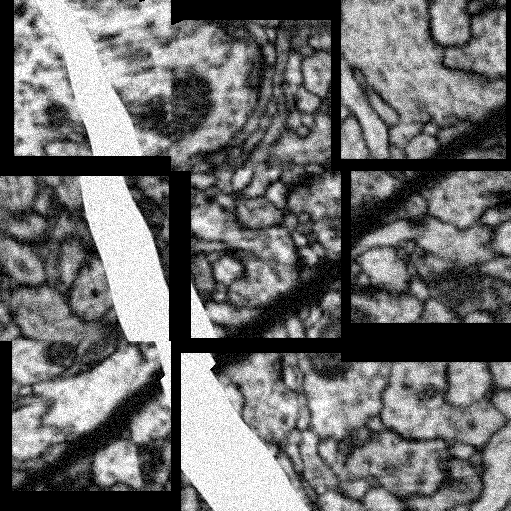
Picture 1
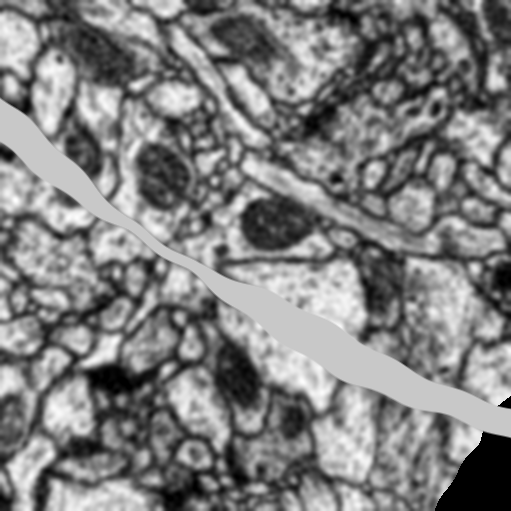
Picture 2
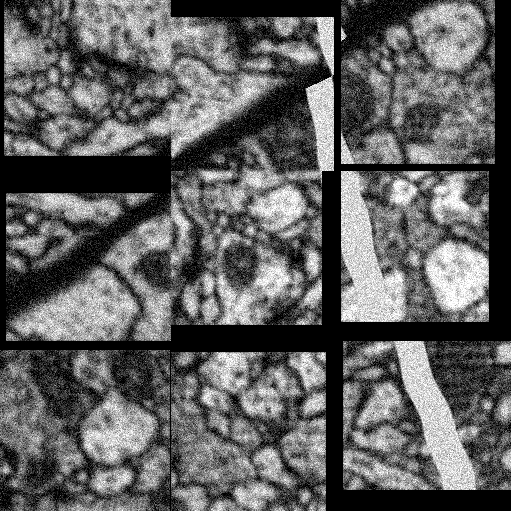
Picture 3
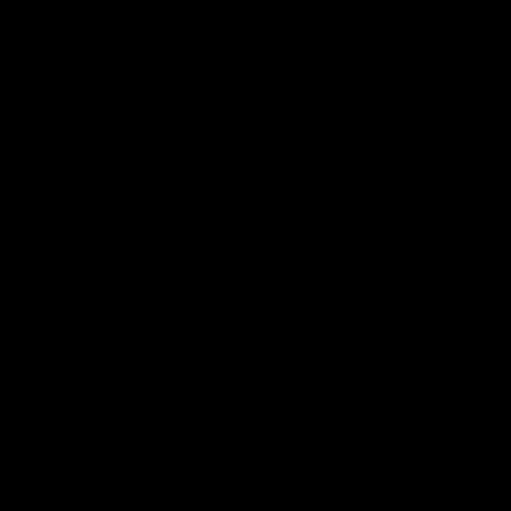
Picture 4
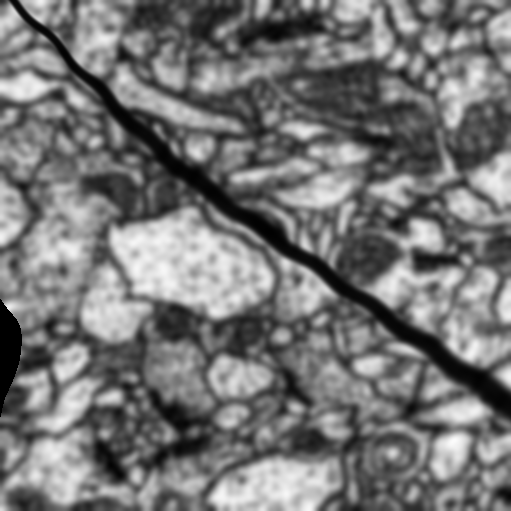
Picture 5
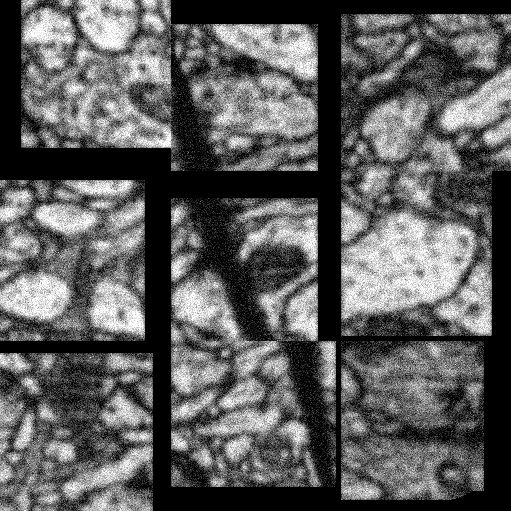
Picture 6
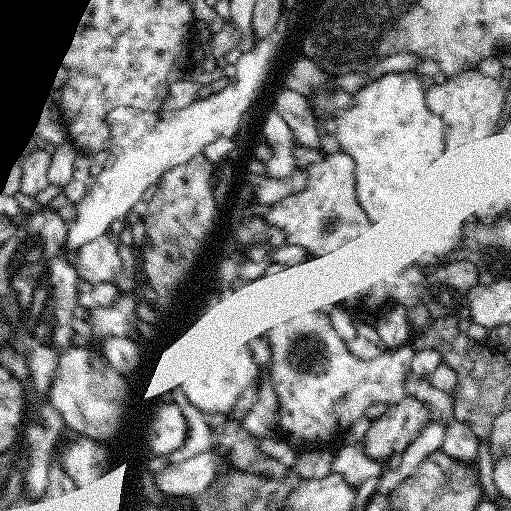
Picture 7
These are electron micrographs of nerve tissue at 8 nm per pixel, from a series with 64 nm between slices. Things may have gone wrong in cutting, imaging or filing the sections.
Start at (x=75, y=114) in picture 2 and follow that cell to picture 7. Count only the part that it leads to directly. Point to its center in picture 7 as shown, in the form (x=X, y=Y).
(x=352, y=460)

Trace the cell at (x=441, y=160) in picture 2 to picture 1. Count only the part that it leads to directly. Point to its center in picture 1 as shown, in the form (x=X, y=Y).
(x=74, y=255)

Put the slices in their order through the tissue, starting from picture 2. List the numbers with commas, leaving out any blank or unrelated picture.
2, 1, 5, 6, 3, 7

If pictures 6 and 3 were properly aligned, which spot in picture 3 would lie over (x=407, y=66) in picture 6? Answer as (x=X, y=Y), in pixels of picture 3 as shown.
(x=137, y=135)

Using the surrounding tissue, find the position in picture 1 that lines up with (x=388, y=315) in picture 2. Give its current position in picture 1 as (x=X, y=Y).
(x=60, y=384)

